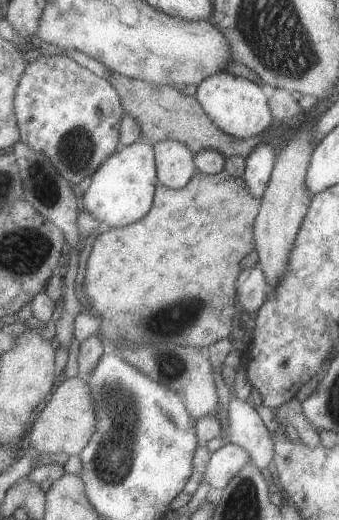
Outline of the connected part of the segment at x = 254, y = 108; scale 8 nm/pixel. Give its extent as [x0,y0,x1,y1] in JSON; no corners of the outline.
[196,71,275,139]

